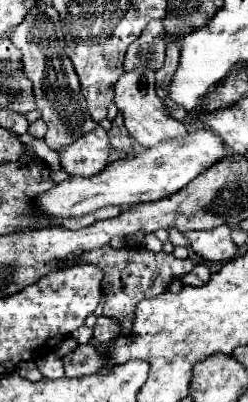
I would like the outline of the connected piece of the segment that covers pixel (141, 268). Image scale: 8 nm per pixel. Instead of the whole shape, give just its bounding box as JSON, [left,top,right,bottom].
[79,245,193,317]

